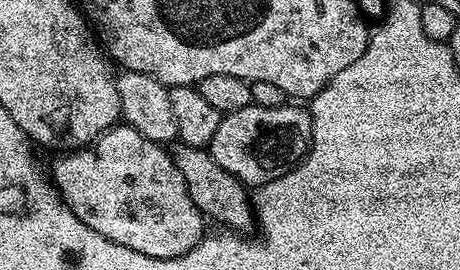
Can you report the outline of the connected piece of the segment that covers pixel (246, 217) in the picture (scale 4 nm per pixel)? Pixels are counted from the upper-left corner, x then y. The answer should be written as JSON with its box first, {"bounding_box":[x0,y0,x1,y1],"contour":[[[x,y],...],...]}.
{"bounding_box":[171,143,255,234],"contour":[[[183,143],[176,145],[171,155],[175,166],[179,166],[179,174],[183,174],[183,182],[187,182],[187,194],[191,194],[191,202],[201,211],[206,221],[214,220],[217,226],[232,230],[238,234],[248,233],[255,224],[255,208],[251,203],[251,192],[240,180],[236,180],[230,172],[223,170],[215,158],[204,148],[192,148]]]}

